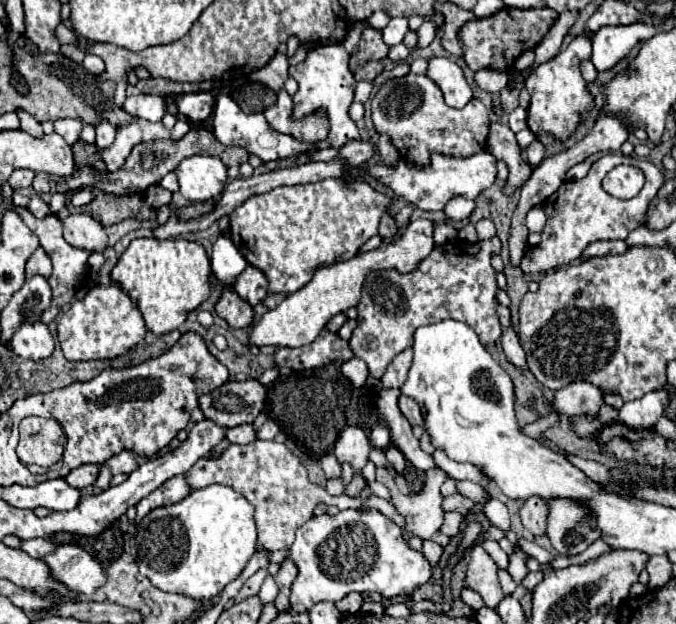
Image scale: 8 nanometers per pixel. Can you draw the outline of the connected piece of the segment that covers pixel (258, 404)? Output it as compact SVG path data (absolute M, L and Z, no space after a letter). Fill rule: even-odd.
M229 381L211 393L199 397L199 409L207 419L217 421L223 427L237 427L251 423L265 407L267 391L255 381Z

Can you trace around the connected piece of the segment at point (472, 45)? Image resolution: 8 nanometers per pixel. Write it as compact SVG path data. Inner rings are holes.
M501 9L493 17L481 21L469 21L461 29L463 59L473 71L479 69L499 69L509 71L513 61L525 49L535 49L553 25L557 13L553 9Z

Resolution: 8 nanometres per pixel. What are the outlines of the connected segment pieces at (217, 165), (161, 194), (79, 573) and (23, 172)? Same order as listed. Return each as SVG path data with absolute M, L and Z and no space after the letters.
M191 155L177 167L179 191L185 199L199 203L221 195L227 183L227 167L219 157Z
M153 185L153 187L149 187L149 189L147 189L145 199L147 199L147 203L149 203L149 205L161 207L161 205L167 205L169 191L165 191L161 185Z
M59 545L55 553L43 557L53 577L69 589L89 597L107 581L105 565L79 545Z
M15 169L9 177L9 185L13 189L21 189L21 187L31 187L33 183L33 171L31 169Z

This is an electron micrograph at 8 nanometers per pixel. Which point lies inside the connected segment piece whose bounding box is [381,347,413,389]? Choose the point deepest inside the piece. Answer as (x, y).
(396, 373)

